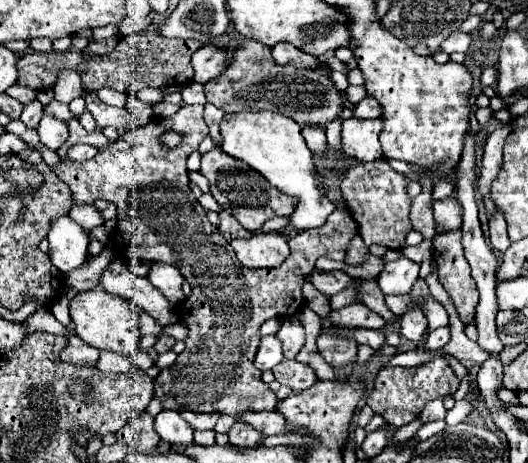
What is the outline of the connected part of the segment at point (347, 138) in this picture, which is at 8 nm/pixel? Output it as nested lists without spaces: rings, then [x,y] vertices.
[[[346,119],[342,121],[342,147],[346,157],[374,161],[382,157],[380,131],[384,129],[384,119]]]

